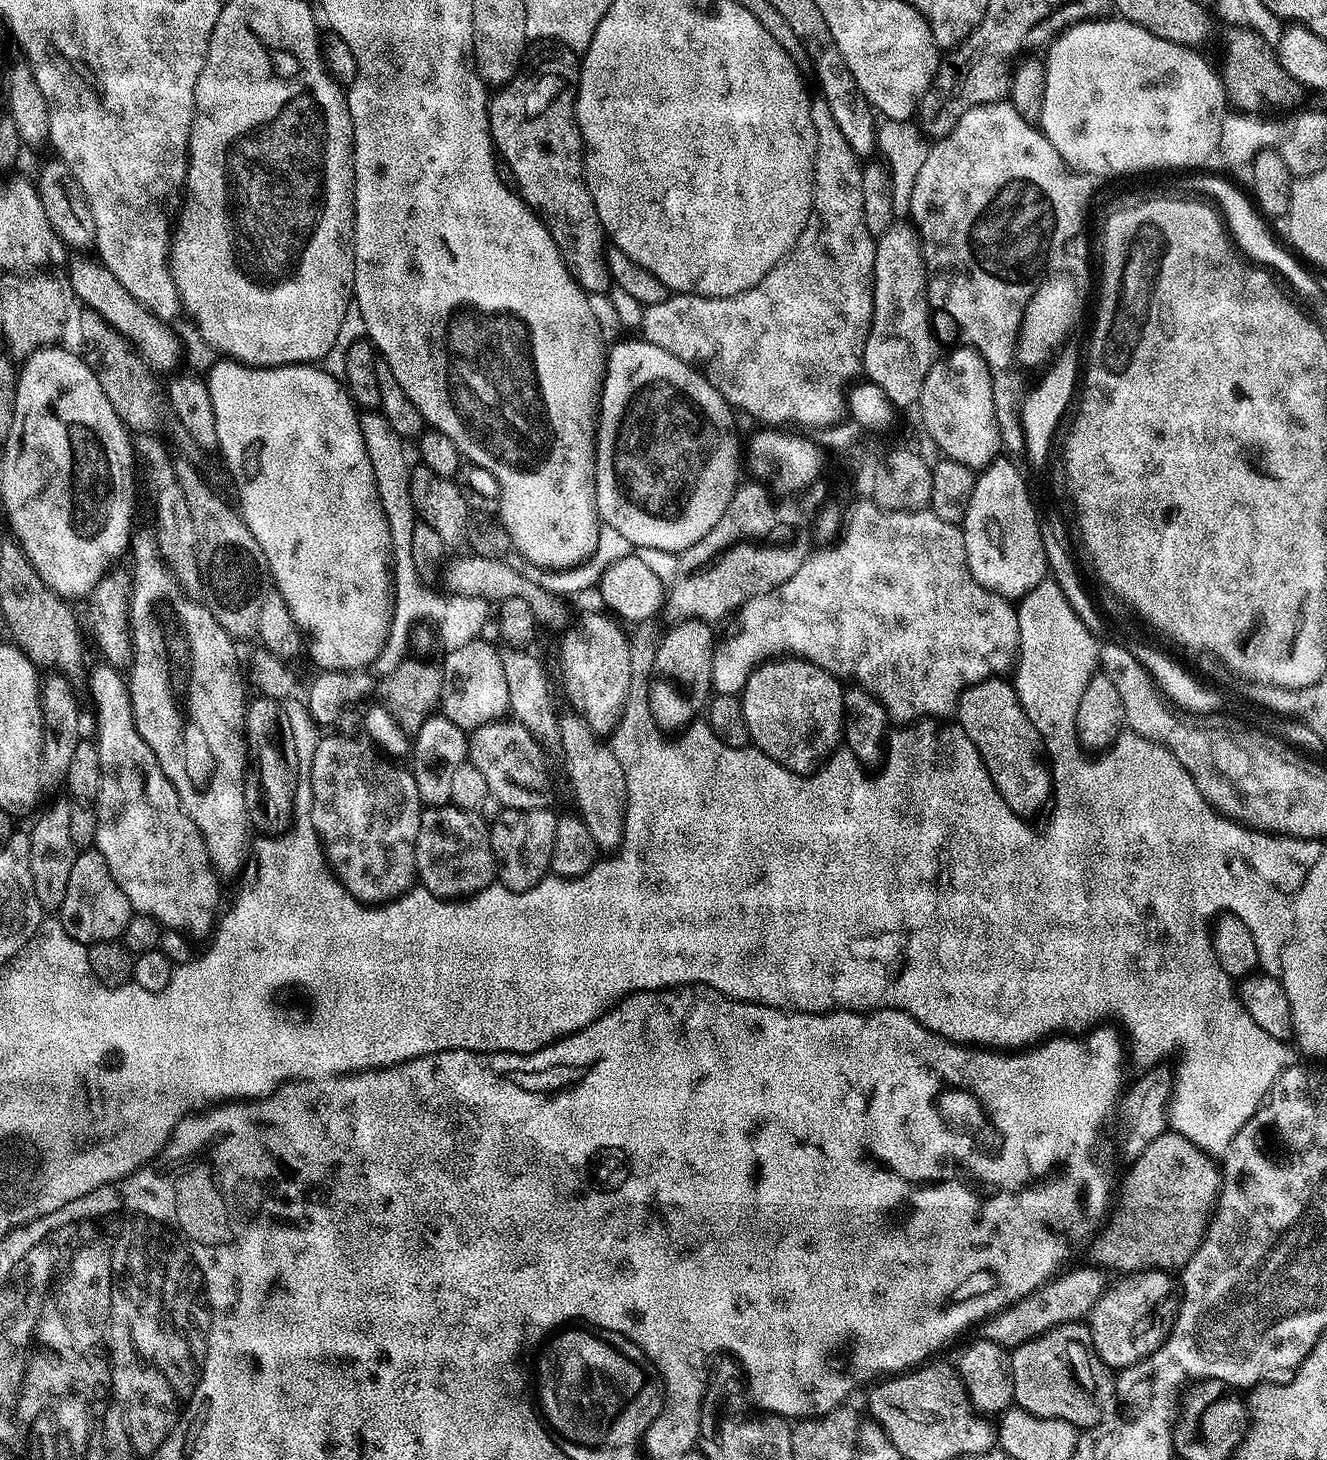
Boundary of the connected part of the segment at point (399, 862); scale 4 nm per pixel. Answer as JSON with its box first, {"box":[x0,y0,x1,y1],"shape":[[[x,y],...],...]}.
{"box":[307,734,422,906],"shape":[[[324,734],[319,737],[307,779],[312,791],[312,809],[308,817],[324,848],[329,868],[335,872],[349,894],[363,900],[365,905],[372,906],[396,899],[413,887],[417,879],[416,839],[422,801],[411,771],[407,767],[399,768],[396,765],[399,763],[385,758],[371,743],[365,743],[352,736]]]}

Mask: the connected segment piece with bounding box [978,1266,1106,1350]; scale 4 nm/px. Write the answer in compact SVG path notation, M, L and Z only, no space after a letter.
M1095 1266L1087 1267L1076 1268L1073 1272L1061 1271L1043 1287L1015 1300L1009 1308L1003 1308L996 1316L984 1321L979 1325L979 1335L994 1342L999 1348L1011 1350L1046 1334L1051 1328L1083 1321L1106 1291L1105 1273Z

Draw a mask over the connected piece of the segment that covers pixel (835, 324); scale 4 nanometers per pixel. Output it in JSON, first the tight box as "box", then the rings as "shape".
{"box":[638,98,876,430],"shape":[[[823,98],[812,100],[812,121],[814,122],[814,130],[816,131],[816,153],[814,154],[814,178],[812,179],[812,209],[810,210],[810,218],[806,222],[806,230],[802,230],[802,234],[798,238],[798,242],[792,248],[791,252],[778,261],[766,274],[766,278],[762,278],[762,282],[758,282],[750,290],[746,290],[742,294],[734,294],[733,296],[689,296],[687,294],[672,294],[667,300],[658,302],[657,304],[649,304],[644,308],[644,313],[640,319],[638,329],[639,335],[645,340],[649,340],[654,346],[662,346],[662,350],[670,350],[670,354],[674,354],[674,358],[682,358],[682,362],[691,364],[700,369],[704,373],[704,377],[712,383],[722,394],[722,398],[732,405],[733,409],[745,412],[748,416],[753,416],[756,420],[761,420],[764,426],[786,426],[782,424],[810,424],[814,430],[829,428],[830,425],[836,424],[839,420],[845,419],[846,416],[846,389],[861,375],[862,365],[864,363],[864,351],[866,350],[866,338],[868,332],[872,329],[872,315],[874,314],[874,294],[872,293],[872,271],[874,270],[874,254],[876,253],[876,240],[870,234],[870,230],[866,230],[866,221],[862,218],[862,160],[861,157],[854,154],[854,150],[850,150],[850,142],[846,142],[846,137],[842,135],[842,130],[838,130],[838,122],[834,122],[834,114],[830,114],[830,106],[826,106]]]}

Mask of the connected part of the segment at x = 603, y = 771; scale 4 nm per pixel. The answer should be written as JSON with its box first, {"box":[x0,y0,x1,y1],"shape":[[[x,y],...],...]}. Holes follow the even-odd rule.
{"box":[558,710,626,850],"shape":[[[568,710],[560,716],[558,751],[564,755],[564,772],[576,799],[575,811],[594,834],[597,849],[615,850],[624,836],[624,807],[626,806],[626,774],[614,754],[611,743],[601,738],[575,712]],[[608,848],[608,849],[604,849]]]}

